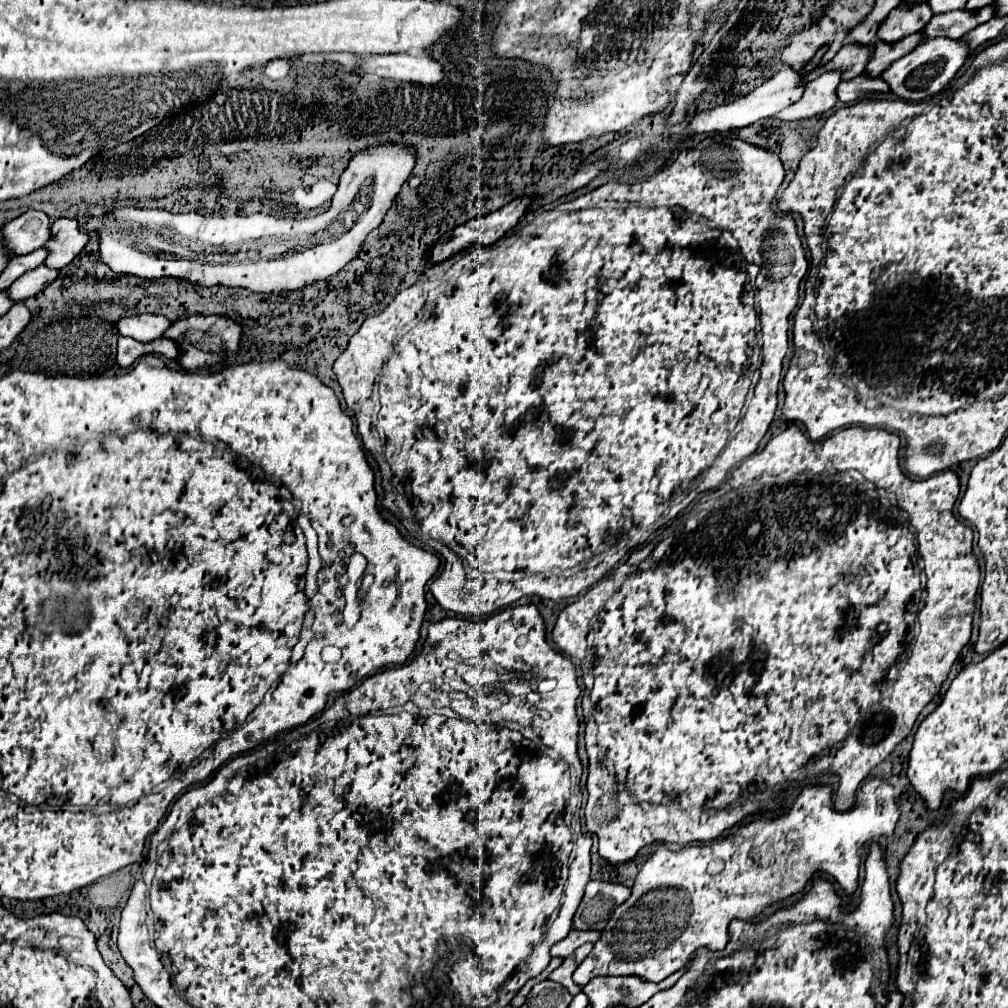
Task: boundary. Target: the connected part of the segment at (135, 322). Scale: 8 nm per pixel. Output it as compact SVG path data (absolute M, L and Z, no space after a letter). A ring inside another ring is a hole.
M139 314L117 322L121 336L129 336L139 342L151 342L163 336L169 326L171 326L171 320L165 318L163 314Z

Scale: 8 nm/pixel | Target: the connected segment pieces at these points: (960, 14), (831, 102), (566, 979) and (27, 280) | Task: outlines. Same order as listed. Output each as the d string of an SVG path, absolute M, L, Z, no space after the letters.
M989 4L983 10L951 10L945 14L937 14L931 18L929 26L925 26L925 36L935 38L937 34L949 38L961 38L975 26L991 20L995 14L995 6Z
M831 70L831 72L821 74L819 78L807 82L803 96L795 104L781 110L781 114L777 114L775 118L785 120L785 122L801 120L801 118L809 118L809 116L831 110L839 102L837 98L839 82L841 82L841 70Z
M583 944L581 948L577 948L571 956L567 956L565 960L563 960L563 964L555 970L555 972L551 972L551 980L555 980L555 982L561 982L561 984L565 984L567 986L567 990L575 996L579 990L581 990L581 986L579 984L575 984L573 982L573 972L575 972L575 968L579 966L579 962L591 952L591 948L593 948L593 944Z
M45 264L37 266L35 270L23 274L21 278L17 278L11 288L9 288L9 296L13 300L23 300L23 298L31 298L35 294L39 294L41 290L45 290L55 278L59 276L59 270L51 270Z

